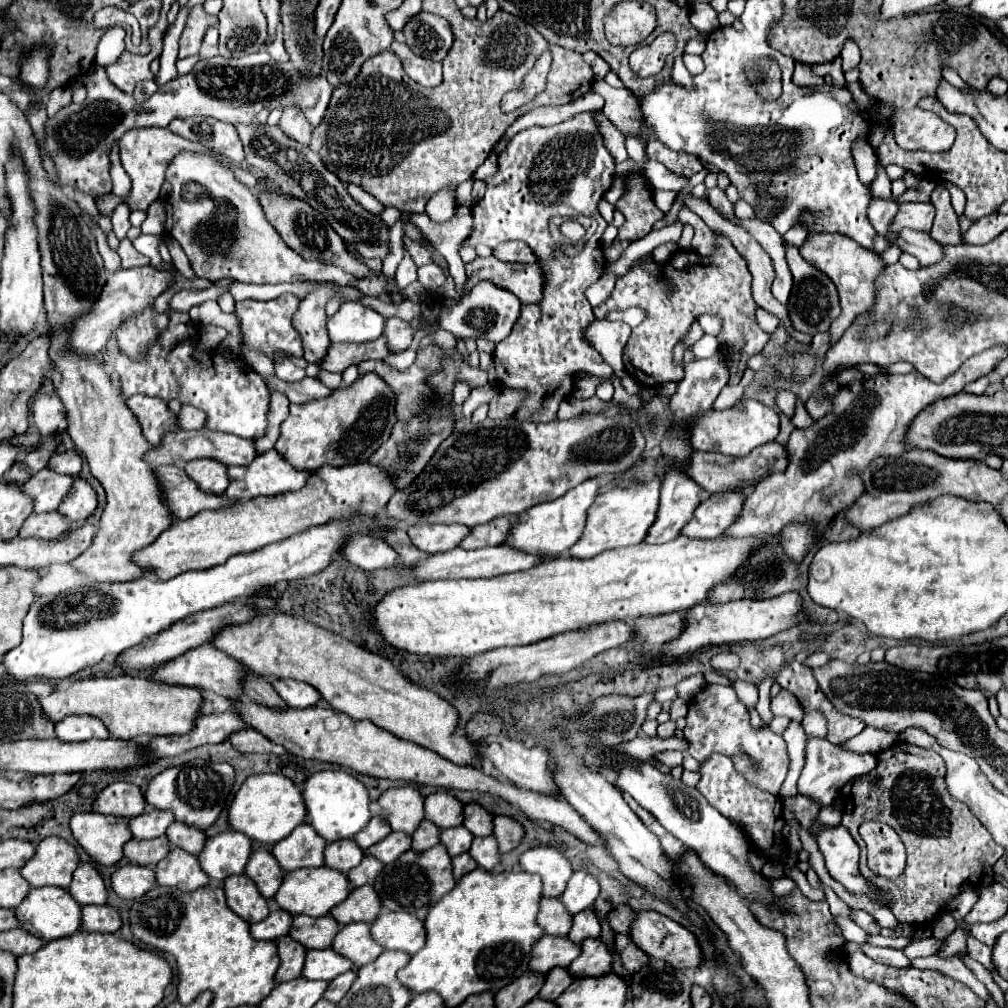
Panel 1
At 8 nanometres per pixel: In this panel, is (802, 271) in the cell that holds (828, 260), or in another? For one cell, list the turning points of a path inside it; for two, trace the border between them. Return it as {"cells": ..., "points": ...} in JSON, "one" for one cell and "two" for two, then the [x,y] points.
{"cells":"two","points":[[799,249],[806,262],[825,272],[826,276],[836,285],[841,314],[832,322],[828,331]]}

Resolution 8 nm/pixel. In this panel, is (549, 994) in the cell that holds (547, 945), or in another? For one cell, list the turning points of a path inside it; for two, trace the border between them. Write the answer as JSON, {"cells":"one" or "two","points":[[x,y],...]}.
{"cells":"two","points":[[546,974],[550,972],[552,968],[555,967],[568,967]]}

